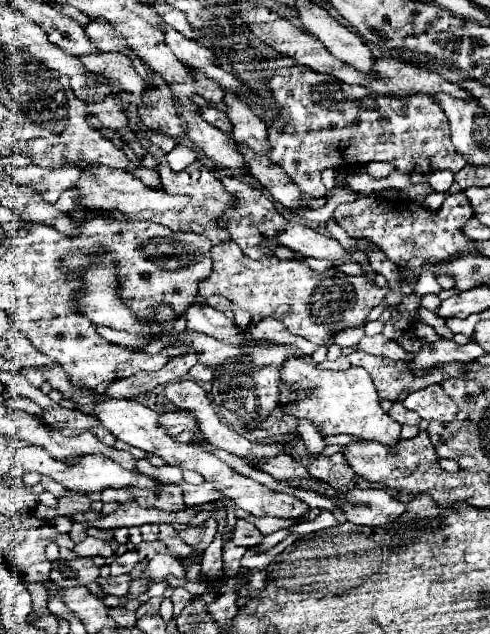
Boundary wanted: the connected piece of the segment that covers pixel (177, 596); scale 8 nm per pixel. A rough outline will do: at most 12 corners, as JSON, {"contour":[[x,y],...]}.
{"contour":[[174,589],[174,613],[190,603],[194,595],[186,589]]}

